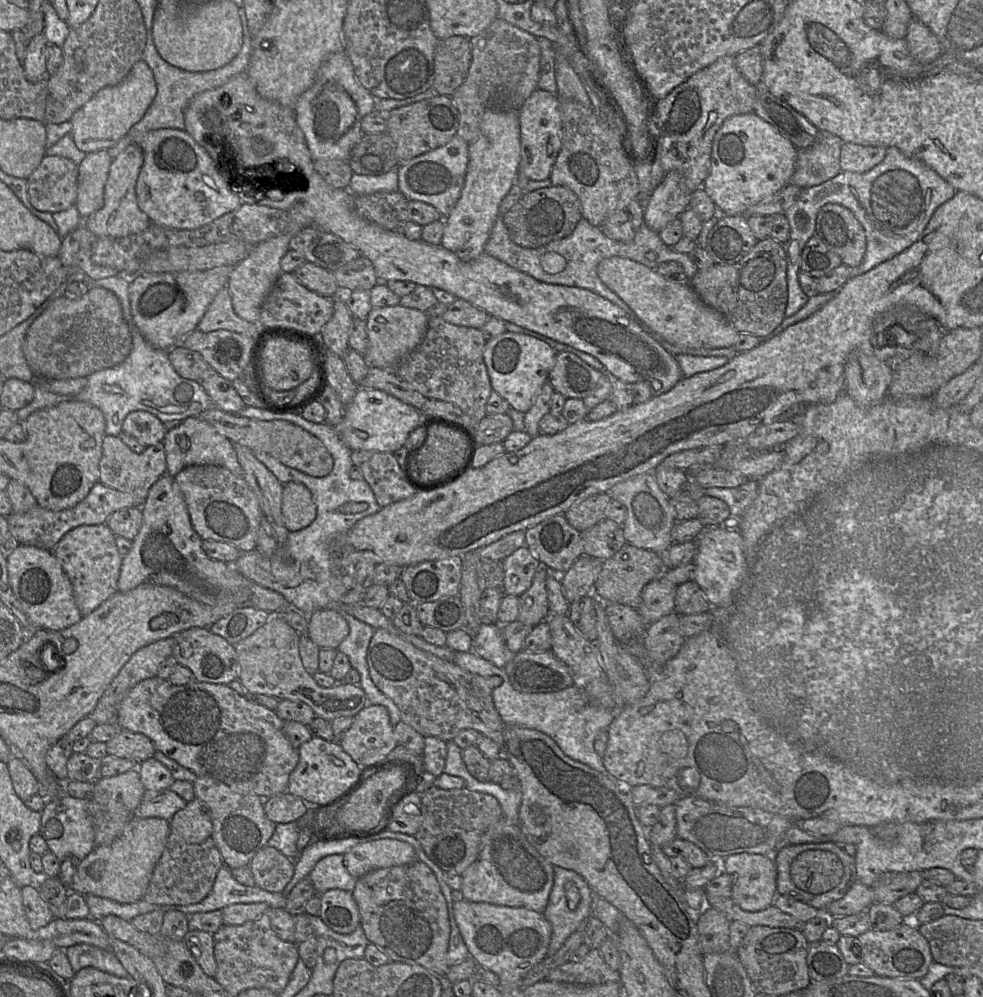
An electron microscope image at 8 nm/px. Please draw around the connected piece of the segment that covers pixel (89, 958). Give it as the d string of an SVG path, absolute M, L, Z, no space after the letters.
M77 944L66 948L64 952L75 973L84 967L93 967L120 978L130 976L110 949Z

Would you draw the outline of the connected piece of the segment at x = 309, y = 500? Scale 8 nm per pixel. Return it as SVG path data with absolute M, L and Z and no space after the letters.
M289 482L283 485L282 515L289 532L308 527L317 516L317 507L312 493L302 483Z

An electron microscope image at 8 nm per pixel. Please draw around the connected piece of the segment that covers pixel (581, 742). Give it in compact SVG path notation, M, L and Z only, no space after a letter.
M472 650L455 652L453 663L473 674L484 677L501 677L502 683L493 690L492 698L497 712L506 725L543 732L551 737L563 753L570 758L584 763L598 772L606 773L602 758L594 749L594 741L599 732L607 731L616 712L591 703L582 685L574 684L554 692L524 693L513 688L504 669L474 654Z

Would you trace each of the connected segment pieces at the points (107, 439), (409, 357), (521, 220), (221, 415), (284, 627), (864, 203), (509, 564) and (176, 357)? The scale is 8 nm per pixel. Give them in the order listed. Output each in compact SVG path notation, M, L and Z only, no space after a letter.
M106 435L103 438L102 457L99 463L99 481L121 492L131 494L136 501L136 507L142 507L149 489L166 473L166 468L163 441L146 447L141 453L136 453L124 444L118 436Z
M430 316L423 340L395 365L393 372L426 398L450 402L458 406L474 423L479 423L487 415L486 402L493 391L483 359L486 342L480 329L453 325L441 316Z
M549 186L525 193L518 201L522 205L516 221L509 227L510 238L526 248L539 248L551 241L569 236L582 219L578 196L566 186Z
M218 407L205 410L198 416L211 424L218 433L234 444L241 444L252 451L262 451L285 466L311 477L327 476L333 469L333 459L323 442L300 427L287 421L263 421L227 413Z
M272 615L266 624L234 645L239 663L238 680L247 692L253 694L302 701L313 709L316 716L327 721L342 716L354 717L368 705L363 689L360 685L343 682L331 688L318 685L303 666L299 652L300 637L281 615Z
M889 147L885 159L864 173L842 171L836 177L810 188L803 189L797 201L787 209L785 216L790 224L789 239L783 243L788 259L788 301L785 317L797 313L809 300L799 282L802 251L807 241L816 234L817 216L825 204L840 204L849 209L862 224L866 234L866 252L862 262L853 269L853 276L864 274L877 265L890 260L916 243L923 234L936 209L956 195L956 189L935 170L918 159L906 156L897 147Z
M527 546L518 548L502 560L504 569L504 593L520 597L532 584L541 563Z
M180 343L169 350L168 357L176 372L186 379L201 381L214 371L200 353L189 350Z

